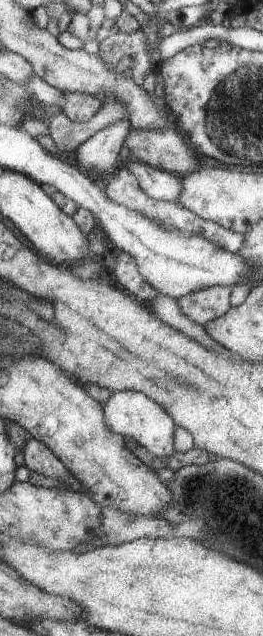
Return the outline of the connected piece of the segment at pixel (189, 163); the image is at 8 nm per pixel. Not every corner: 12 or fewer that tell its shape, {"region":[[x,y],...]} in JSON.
{"region":[[131,128],[134,160],[173,174],[203,168],[189,134]]}

